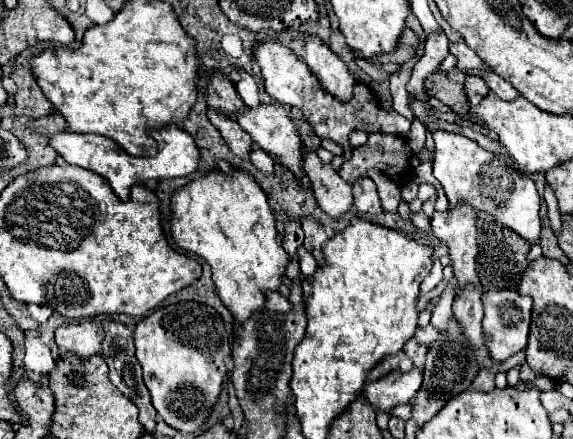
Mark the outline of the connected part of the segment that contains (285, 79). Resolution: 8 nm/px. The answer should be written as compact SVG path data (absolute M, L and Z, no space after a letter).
M274 39L258 41L254 47L254 59L260 65L264 89L268 91L268 95L272 99L276 99L280 105L298 107L320 139L332 139L338 145L342 145L344 149L348 149L348 135L354 129L368 131L366 123L370 123L370 133L388 129L388 133L398 135L398 137L406 137L406 133L410 129L410 121L406 117L396 115L394 111L386 113L384 109L380 109L376 105L376 97L372 95L372 91L362 83L356 85L356 93L352 95L352 101L346 101L346 103L336 101L336 97L332 97L328 91L322 89L320 81L312 75L308 65L290 47L282 45L280 41L274 41Z

